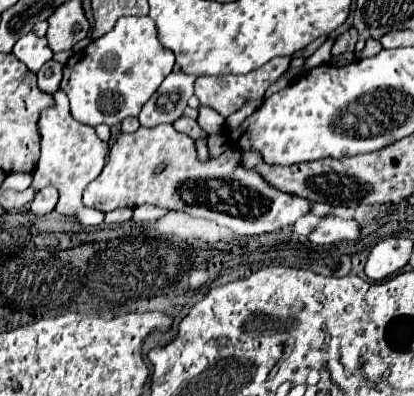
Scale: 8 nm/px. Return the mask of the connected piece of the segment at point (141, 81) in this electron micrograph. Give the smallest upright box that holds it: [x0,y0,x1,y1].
[60,17,174,127]

